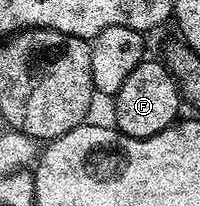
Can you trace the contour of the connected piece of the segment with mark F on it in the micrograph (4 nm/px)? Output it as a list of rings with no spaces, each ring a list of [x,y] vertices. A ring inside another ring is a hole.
[[[151,57],[144,58],[143,62],[125,77],[125,85],[113,97],[115,103],[114,126],[123,135],[129,137],[153,137],[161,133],[161,129],[171,126],[180,118],[179,103],[181,94],[177,80],[170,73],[163,61],[154,63]]]

